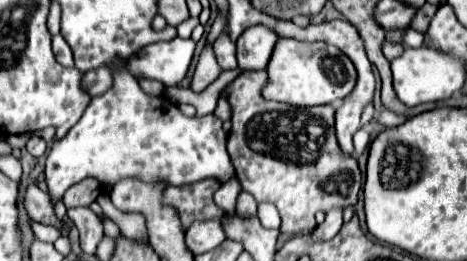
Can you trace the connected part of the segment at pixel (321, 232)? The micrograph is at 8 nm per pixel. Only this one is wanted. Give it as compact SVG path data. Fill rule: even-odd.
M333 209L327 213L325 221L321 225L317 225L313 231L311 231L311 243L317 243L317 241L329 241L333 239L339 229L343 225L343 219L341 219L341 209Z

